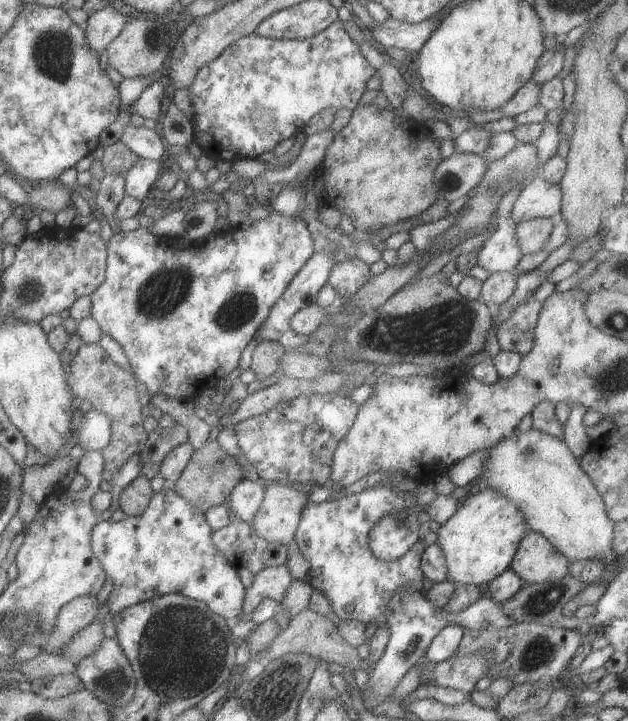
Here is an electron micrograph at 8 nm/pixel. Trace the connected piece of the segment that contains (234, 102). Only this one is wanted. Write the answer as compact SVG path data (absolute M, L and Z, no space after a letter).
M338 19L324 32L307 39L275 40L250 35L231 44L217 60L201 68L188 93L196 142L203 148L204 155L215 162L225 160L232 164L243 158L259 158L261 154L275 150L283 140L305 131L307 122L315 114L329 111L325 108L335 108L333 111L357 109L368 91L369 80L377 75L377 69L361 54L361 46L349 36L343 23Z

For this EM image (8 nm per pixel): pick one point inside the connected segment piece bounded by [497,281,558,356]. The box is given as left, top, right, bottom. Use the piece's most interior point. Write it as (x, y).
(517, 333)

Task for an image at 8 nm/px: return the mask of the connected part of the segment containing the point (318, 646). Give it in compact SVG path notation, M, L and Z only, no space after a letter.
M307 607L299 614L292 617L290 625L286 629L283 629L283 632L273 640L271 646L267 646L261 654L257 654L257 656L252 656L251 658L259 661L270 660L274 662L281 656L286 656L290 653L301 653L315 656L319 660L338 663L343 667L349 668L351 671L361 668L370 676L371 672L375 670L375 666L369 664L369 662L365 662L365 660L359 656L357 648L349 645L347 640L343 640L343 636L341 636L339 630L337 630L337 626L338 625L335 624L331 618L327 618L327 616L323 616L323 614L319 614L319 612L314 612L310 607Z

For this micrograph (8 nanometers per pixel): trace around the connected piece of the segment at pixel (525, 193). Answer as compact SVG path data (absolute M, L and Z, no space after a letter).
M539 174L526 185L520 194L515 207L513 218L520 225L530 219L539 217L558 219L561 205L561 190L559 183L547 184Z

